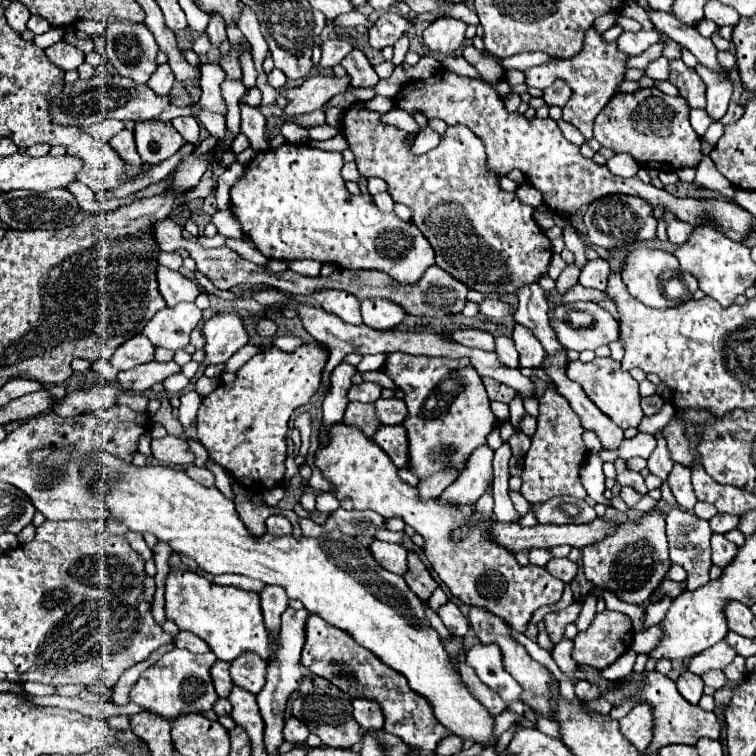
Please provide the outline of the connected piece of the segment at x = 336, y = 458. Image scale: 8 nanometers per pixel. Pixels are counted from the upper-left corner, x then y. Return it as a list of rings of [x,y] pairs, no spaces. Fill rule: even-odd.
[[[345,422],[331,424],[327,428],[327,436],[329,444],[321,444],[317,448],[313,466],[319,468],[323,478],[331,482],[331,494],[339,500],[341,508],[371,508],[385,518],[403,518],[417,534],[425,538],[425,556],[455,598],[463,600],[469,606],[493,612],[517,632],[525,632],[525,626],[537,608],[555,604],[561,598],[563,582],[551,576],[545,568],[533,564],[517,564],[511,552],[495,546],[495,542],[487,538],[487,522],[477,524],[459,544],[451,542],[453,530],[461,528],[469,520],[473,506],[455,510],[447,504],[439,504],[437,500],[421,502],[417,498],[417,488],[411,488],[399,478],[397,466],[391,462],[391,458],[387,458],[383,448],[379,448],[355,426],[349,426]]]

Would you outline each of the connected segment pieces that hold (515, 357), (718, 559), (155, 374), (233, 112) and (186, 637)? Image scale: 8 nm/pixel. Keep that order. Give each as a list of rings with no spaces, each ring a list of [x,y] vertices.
[[[497,336],[495,344],[497,344],[499,360],[509,368],[519,368],[519,354],[517,354],[517,350],[513,346],[513,340],[507,338],[507,336]]]
[[[723,534],[711,536],[711,550],[713,550],[713,564],[719,568],[725,568],[737,556],[737,546],[731,544]]]
[[[149,362],[149,364],[143,364],[143,366],[135,366],[135,370],[119,372],[117,384],[127,392],[141,394],[141,392],[151,390],[153,384],[157,384],[157,382],[165,380],[167,376],[177,374],[177,372],[181,372],[181,368],[175,362],[165,362],[165,364]]]
[[[233,78],[223,80],[221,96],[227,102],[227,128],[233,132],[233,136],[239,134],[239,124],[241,124],[239,100],[241,100],[243,94],[245,94],[245,86],[243,86],[241,80],[233,80]]]
[[[179,632],[179,636],[175,638],[175,646],[177,648],[185,648],[185,650],[189,650],[189,652],[195,652],[195,654],[205,654],[205,652],[209,652],[211,648],[207,646],[207,642],[203,642],[199,636],[195,636],[195,634],[191,634],[191,632]]]

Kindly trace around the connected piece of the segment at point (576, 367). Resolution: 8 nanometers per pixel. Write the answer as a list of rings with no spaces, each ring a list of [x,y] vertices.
[[[611,356],[609,358],[595,358],[587,364],[583,364],[581,360],[569,362],[567,364],[567,376],[577,382],[585,394],[589,396],[589,400],[603,412],[607,414],[619,428],[627,430],[627,428],[639,428],[641,420],[643,420],[643,410],[641,410],[641,394],[639,394],[639,384],[637,380],[621,370],[621,364],[615,362]]]

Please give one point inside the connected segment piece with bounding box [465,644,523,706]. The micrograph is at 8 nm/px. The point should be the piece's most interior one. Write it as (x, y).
(486, 659)

